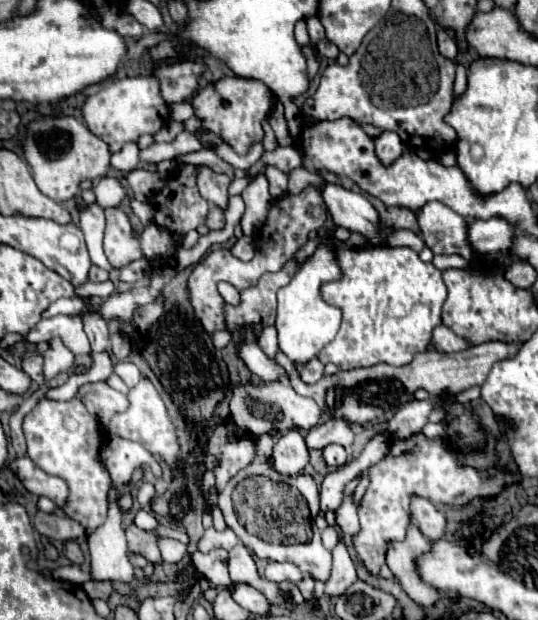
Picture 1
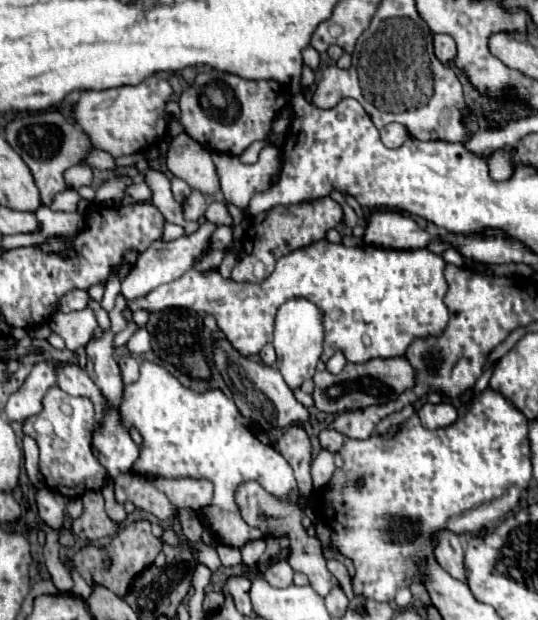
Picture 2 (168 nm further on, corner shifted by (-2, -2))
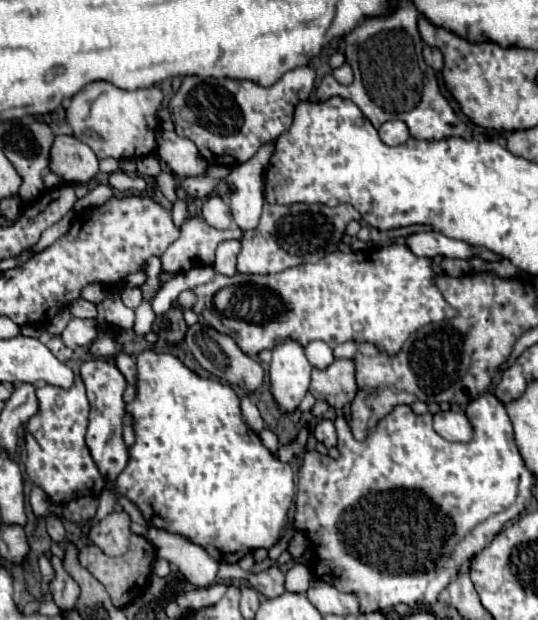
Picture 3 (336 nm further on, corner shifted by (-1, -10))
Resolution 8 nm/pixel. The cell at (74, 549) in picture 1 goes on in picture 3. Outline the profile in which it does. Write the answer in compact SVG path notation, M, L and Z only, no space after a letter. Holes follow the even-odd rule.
M47 514L45 522L47 522L47 532L49 532L51 540L55 540L55 542L65 542L65 528L63 528L61 520L55 518L55 516L51 516L51 514Z

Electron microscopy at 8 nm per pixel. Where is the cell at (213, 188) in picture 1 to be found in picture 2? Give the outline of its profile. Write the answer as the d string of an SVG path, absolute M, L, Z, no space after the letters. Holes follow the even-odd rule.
M186 132L172 136L168 144L166 164L174 176L186 180L202 194L218 192L218 176L210 152L194 142Z

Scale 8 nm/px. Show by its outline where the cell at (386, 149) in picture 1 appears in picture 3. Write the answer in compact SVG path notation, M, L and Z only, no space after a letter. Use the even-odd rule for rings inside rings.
M393 120L393 122L385 122L379 128L379 136L387 146L399 146L409 138L409 130L401 120Z

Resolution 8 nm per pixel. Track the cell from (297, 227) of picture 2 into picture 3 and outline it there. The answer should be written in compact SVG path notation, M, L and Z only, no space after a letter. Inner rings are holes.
M265 204L259 226L243 234L243 250L239 254L237 272L265 276L277 274L289 266L297 266L303 262L317 262L337 250L345 234L345 226L351 220L361 220L361 214L349 204L341 204L337 208L329 208L323 204Z

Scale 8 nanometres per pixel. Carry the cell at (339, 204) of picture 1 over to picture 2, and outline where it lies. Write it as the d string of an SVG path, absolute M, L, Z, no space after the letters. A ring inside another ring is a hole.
M374 212L364 234L366 244L400 250L426 248L432 240L436 240L436 236L420 228L414 218L398 212Z

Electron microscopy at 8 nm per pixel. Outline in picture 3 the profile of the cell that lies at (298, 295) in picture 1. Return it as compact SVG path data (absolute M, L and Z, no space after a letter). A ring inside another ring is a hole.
M285 338L273 348L273 360L269 368L271 392L281 410L293 412L309 388L311 364L305 356L305 348L291 338Z

